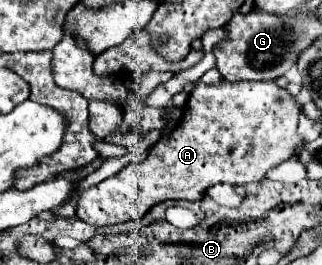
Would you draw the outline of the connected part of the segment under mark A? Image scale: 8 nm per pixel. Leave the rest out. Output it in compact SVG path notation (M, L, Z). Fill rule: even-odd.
M197 82L179 124L163 134L143 162L127 164L115 176L83 190L75 206L75 216L93 226L111 226L127 220L143 220L155 204L165 200L201 200L213 184L243 186L247 182L261 182L267 170L293 158L303 148L305 142L297 134L299 114L301 104L275 82L223 82L211 86Z

